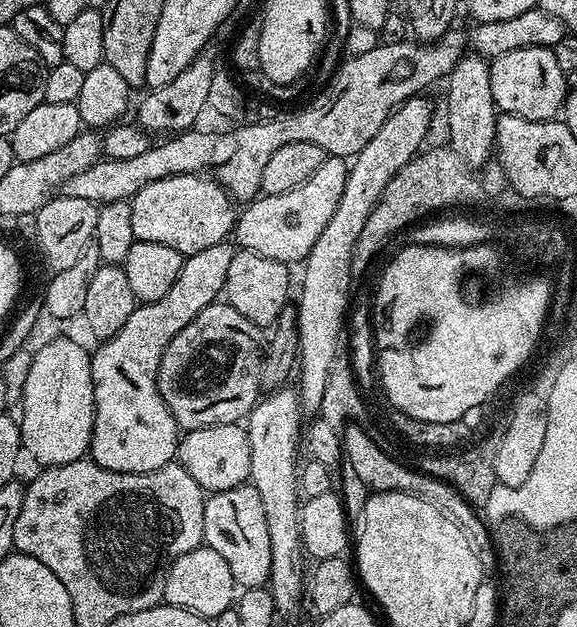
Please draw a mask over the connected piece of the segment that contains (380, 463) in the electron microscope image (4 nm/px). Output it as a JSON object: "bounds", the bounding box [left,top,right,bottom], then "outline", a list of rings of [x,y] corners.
{"bounds":[342,425,497,576],"outline":[[[348,425],[342,431],[343,442],[343,462],[348,463],[350,470],[356,474],[356,479],[364,487],[369,487],[369,492],[377,491],[397,491],[398,493],[406,493],[407,495],[417,495],[420,499],[425,499],[430,505],[434,505],[434,509],[438,509],[438,513],[442,513],[450,521],[454,521],[462,529],[462,533],[470,541],[470,545],[474,549],[474,553],[480,562],[480,570],[485,576],[497,574],[496,566],[496,550],[492,548],[492,537],[488,532],[488,526],[479,519],[479,515],[475,508],[468,503],[467,498],[458,493],[458,489],[454,489],[446,481],[436,479],[432,475],[428,475],[422,469],[407,467],[404,463],[399,463],[392,455],[387,455],[382,448],[376,444],[377,440],[364,431],[363,426]]]}

